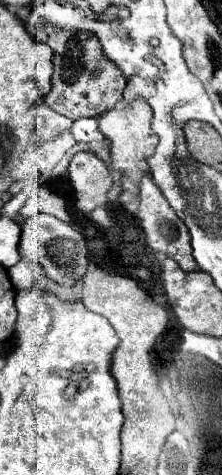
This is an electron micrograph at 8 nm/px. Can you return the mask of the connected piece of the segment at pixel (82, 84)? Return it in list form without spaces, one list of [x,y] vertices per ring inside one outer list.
[[[38,22],[32,34],[54,50],[52,90],[44,98],[44,102],[54,112],[68,116],[70,120],[78,120],[88,116],[100,116],[116,106],[126,88],[126,78],[120,74],[120,68],[104,56],[102,46],[92,32],[56,28],[48,22]]]

